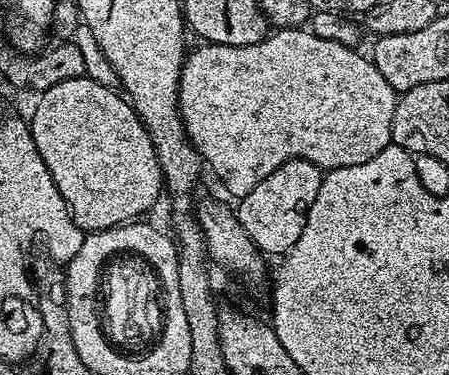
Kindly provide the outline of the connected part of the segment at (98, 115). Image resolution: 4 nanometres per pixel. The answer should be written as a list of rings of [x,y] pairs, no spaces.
[[[86,75],[75,79],[67,79],[63,83],[55,83],[55,87],[44,90],[38,96],[41,98],[38,99],[37,106],[33,109],[33,117],[30,116],[28,122],[29,130],[31,130],[35,139],[35,147],[39,147],[39,155],[43,155],[43,163],[47,163],[47,171],[51,171],[51,179],[55,179],[55,187],[59,187],[59,195],[63,195],[75,223],[80,229],[98,233],[116,225],[124,225],[126,221],[136,221],[144,218],[146,216],[145,212],[160,199],[161,193],[163,197],[163,182],[161,180],[161,164],[155,155],[155,147],[151,143],[145,124],[139,120],[133,106],[116,88],[114,88],[115,90],[108,89],[103,82],[92,81],[91,77]]]

